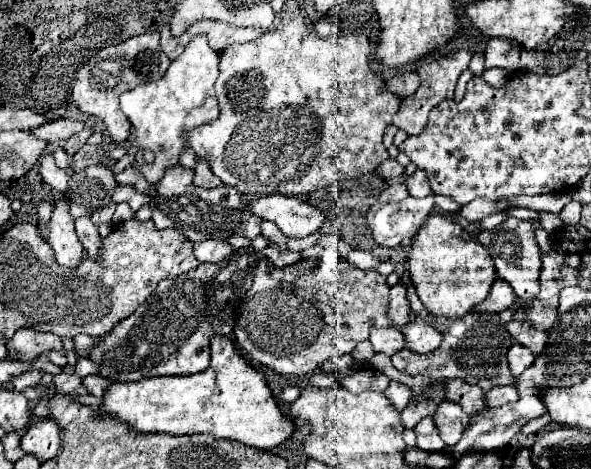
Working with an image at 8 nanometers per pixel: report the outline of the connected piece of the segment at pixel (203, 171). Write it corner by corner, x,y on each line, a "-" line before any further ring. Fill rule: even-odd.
196,159
196,167
194,167
194,185
196,187
218,187
222,185
222,181
210,171
208,163
204,159

